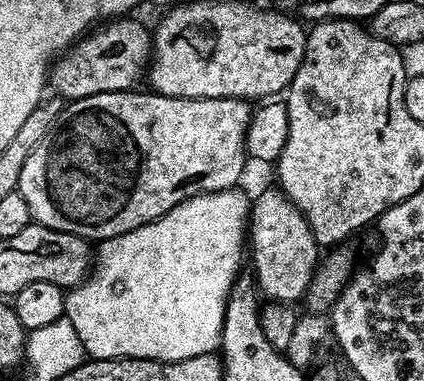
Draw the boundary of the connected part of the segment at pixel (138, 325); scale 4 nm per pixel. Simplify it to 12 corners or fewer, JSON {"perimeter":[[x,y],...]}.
{"perimeter":[[250,197],[95,248],[65,316],[95,360],[218,347]]}

